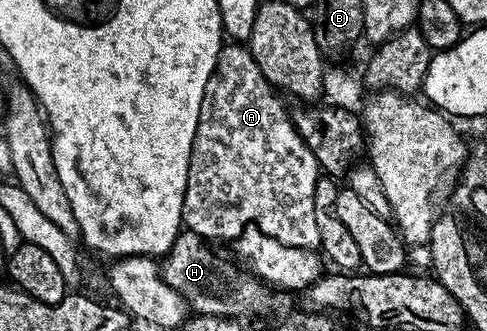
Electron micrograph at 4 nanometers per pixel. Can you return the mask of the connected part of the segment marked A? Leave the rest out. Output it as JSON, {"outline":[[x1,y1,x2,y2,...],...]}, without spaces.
{"outline":[[228,42,221,47,210,82,206,82,206,94,198,114,198,130,190,150,186,198,182,206,182,224,187,231,197,232,208,242,232,242,247,227,254,226,263,235,288,247,319,249,318,218,314,218,314,186,322,175,322,169,306,142,302,142,298,130,292,125,289,109,284,109,279,98,243,43]]}

